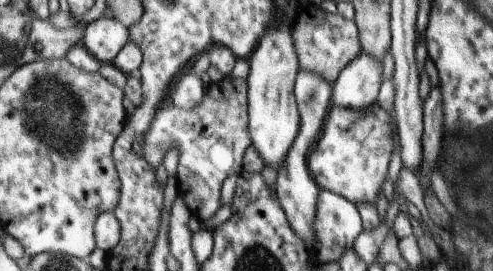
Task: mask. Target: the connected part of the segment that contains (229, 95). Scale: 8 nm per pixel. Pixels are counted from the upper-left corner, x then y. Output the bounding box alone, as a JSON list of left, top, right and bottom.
[141,77,250,223]

